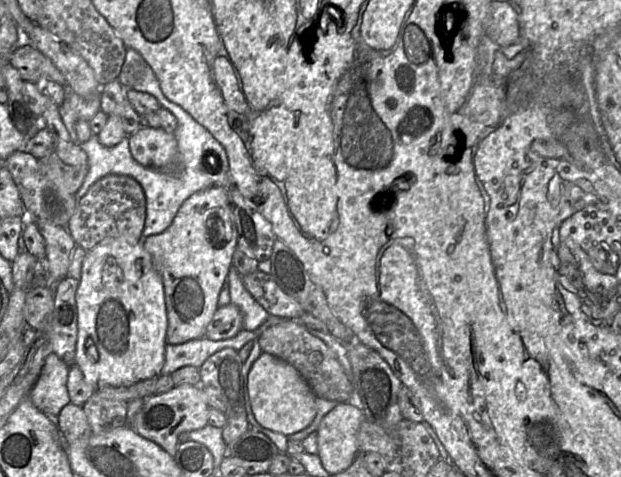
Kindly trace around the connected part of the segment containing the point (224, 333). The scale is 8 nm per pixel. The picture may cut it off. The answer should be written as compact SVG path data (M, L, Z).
M229 303L216 310L207 327L205 337L214 341L230 339L242 329L243 314L241 310L233 303Z

